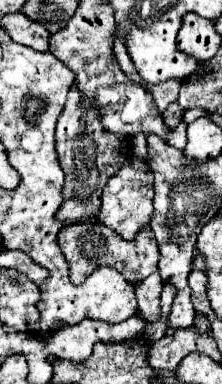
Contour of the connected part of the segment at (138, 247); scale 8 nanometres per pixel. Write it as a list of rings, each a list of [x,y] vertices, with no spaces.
[[[83,222],[75,226],[65,226],[59,236],[59,246],[69,262],[69,276],[73,284],[81,284],[81,280],[91,276],[91,272],[99,266],[111,266],[119,270],[125,276],[125,280],[129,280],[131,284],[139,284],[141,280],[145,280],[157,270],[157,262],[159,262],[157,240],[151,228],[145,228],[145,232],[137,236],[137,240],[127,242],[127,240],[121,240],[117,234],[109,232],[109,228],[101,228],[101,224]]]

